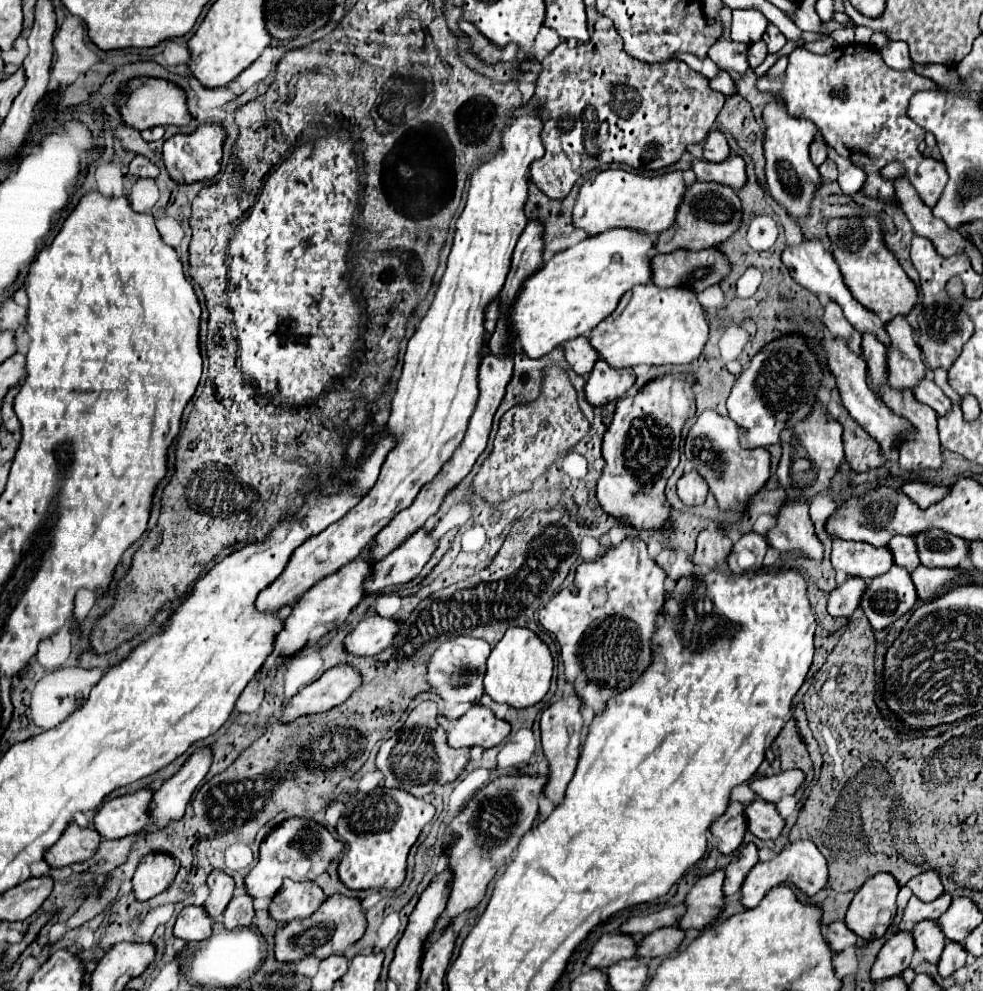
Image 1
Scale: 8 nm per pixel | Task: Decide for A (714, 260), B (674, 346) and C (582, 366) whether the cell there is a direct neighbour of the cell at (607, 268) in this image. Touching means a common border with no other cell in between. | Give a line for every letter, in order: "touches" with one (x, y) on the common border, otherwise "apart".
A: touches (650, 265)
B: touches (617, 304)
C: touches (574, 338)

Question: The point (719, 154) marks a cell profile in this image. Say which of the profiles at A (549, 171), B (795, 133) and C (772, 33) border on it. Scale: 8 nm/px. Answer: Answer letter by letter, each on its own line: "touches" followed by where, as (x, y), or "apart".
A: touches (707, 134)
B: apart
C: apart

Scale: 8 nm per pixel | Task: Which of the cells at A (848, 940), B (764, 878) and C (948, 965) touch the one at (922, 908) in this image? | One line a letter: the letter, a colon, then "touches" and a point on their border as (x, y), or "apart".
A: apart
B: apart
C: apart

